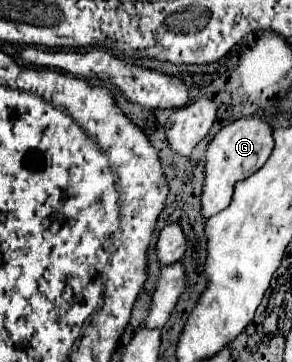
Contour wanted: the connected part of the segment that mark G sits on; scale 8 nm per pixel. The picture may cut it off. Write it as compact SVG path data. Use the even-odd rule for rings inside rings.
M241 117L227 127L223 127L213 141L207 147L207 163L205 163L205 185L201 195L201 207L203 215L211 217L225 207L229 207L233 199L233 189L239 179L247 179L257 169L263 167L263 163L269 159L273 151L273 129L267 121L259 117Z

